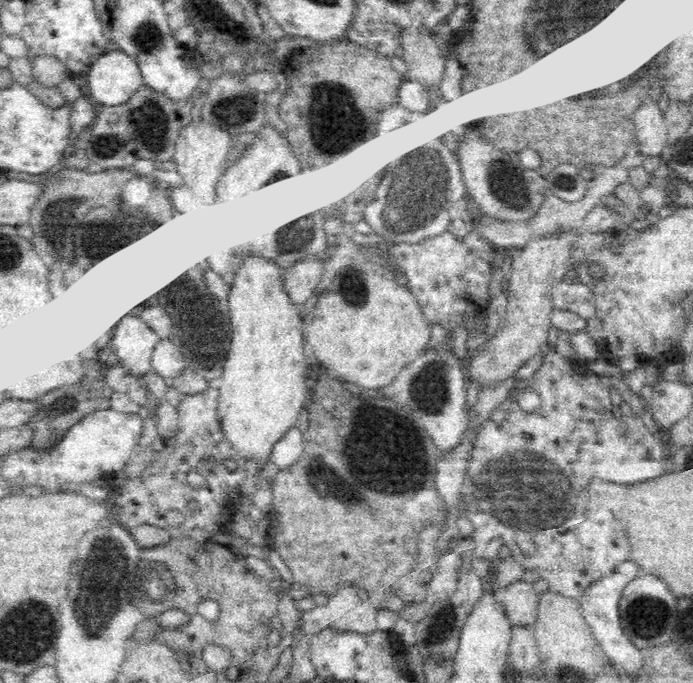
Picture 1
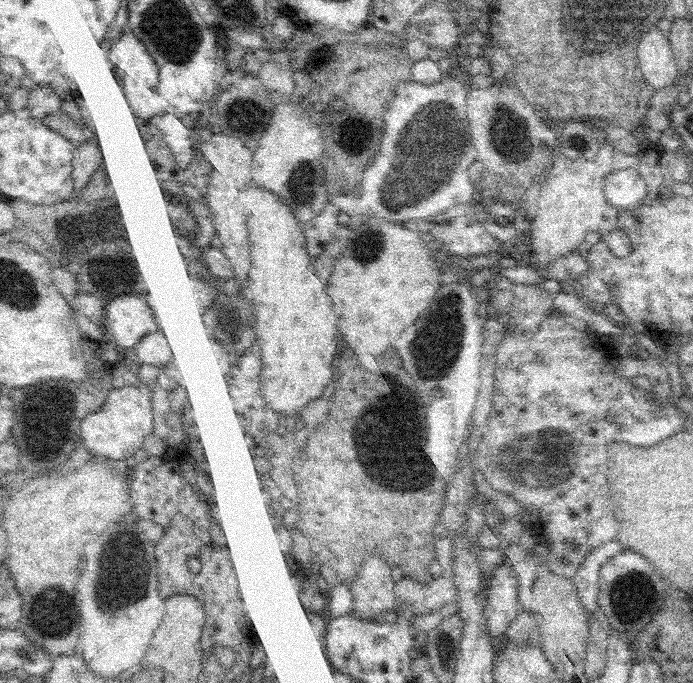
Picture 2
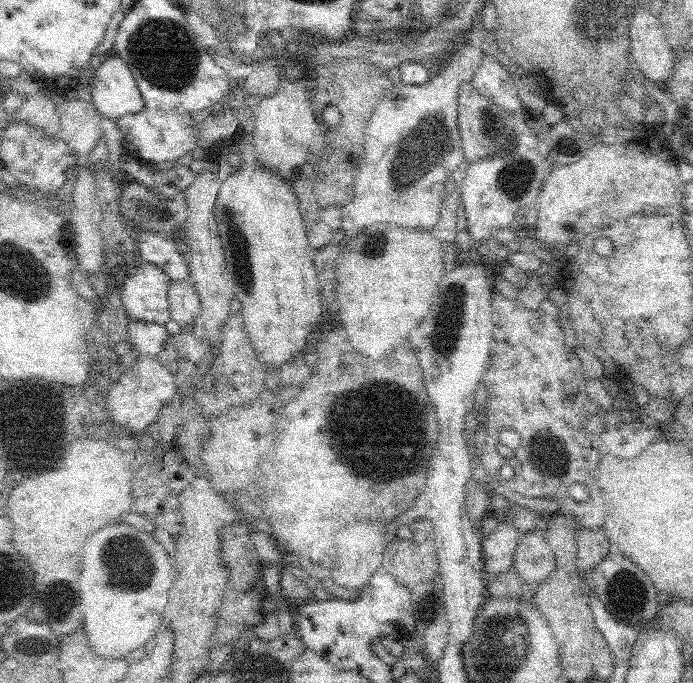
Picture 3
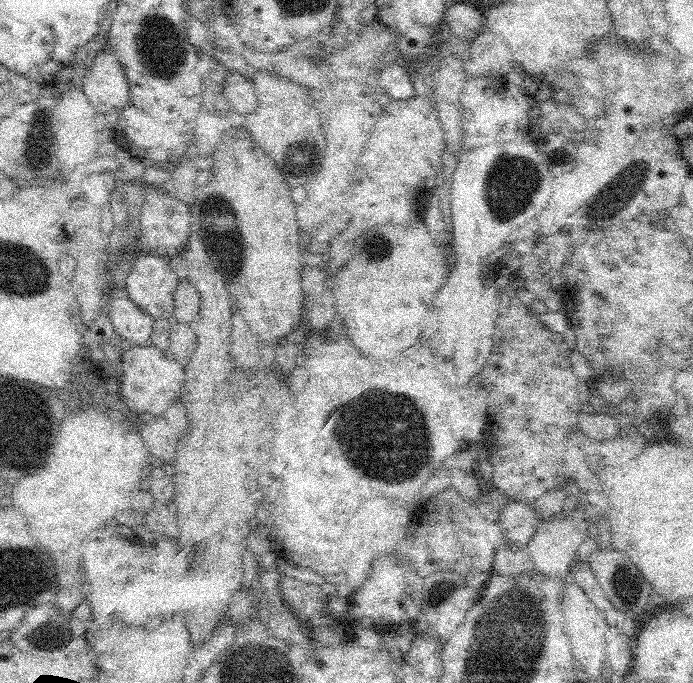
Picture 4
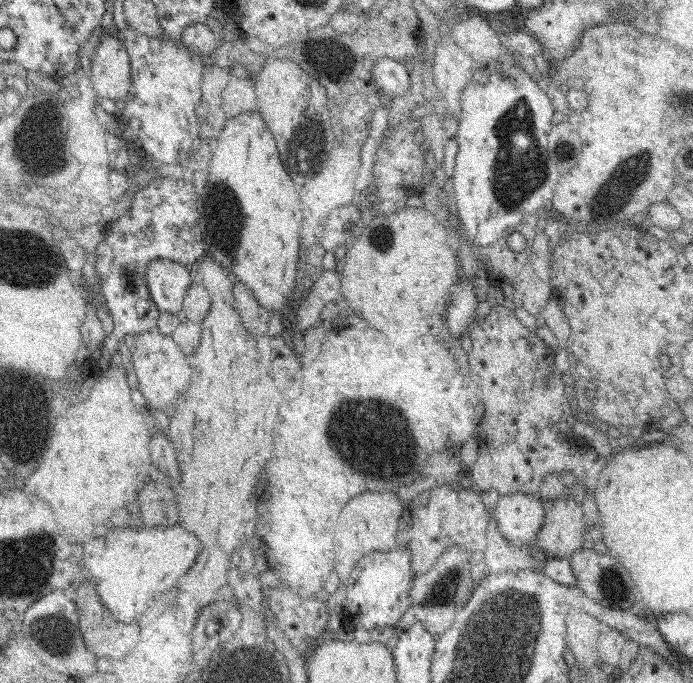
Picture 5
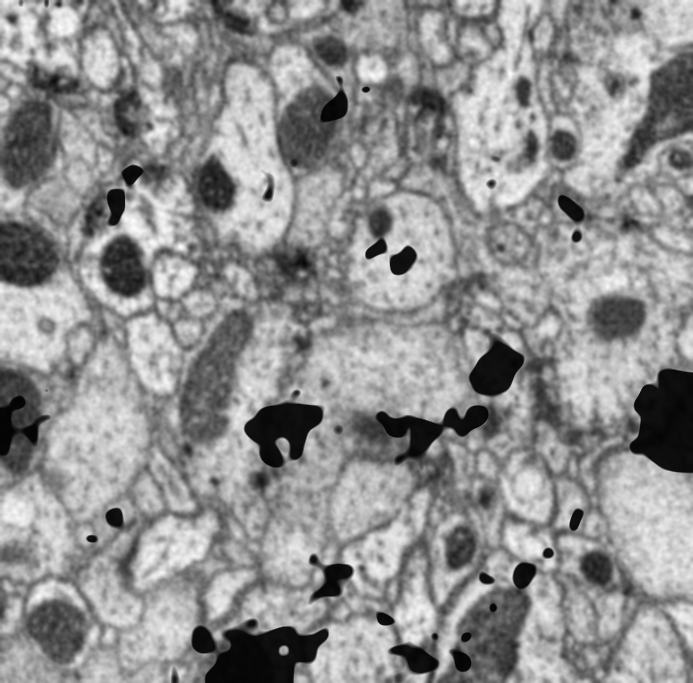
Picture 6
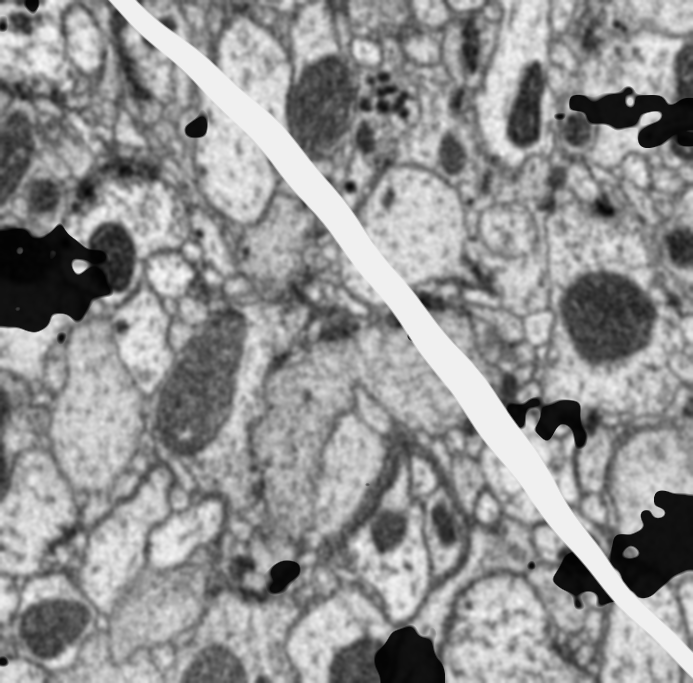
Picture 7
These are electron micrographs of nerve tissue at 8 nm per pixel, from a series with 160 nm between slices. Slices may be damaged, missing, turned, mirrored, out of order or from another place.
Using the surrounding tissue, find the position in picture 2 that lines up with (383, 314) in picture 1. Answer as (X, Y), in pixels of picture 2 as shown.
(388, 282)

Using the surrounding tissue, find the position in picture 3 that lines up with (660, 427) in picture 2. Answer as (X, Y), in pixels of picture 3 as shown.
(645, 438)

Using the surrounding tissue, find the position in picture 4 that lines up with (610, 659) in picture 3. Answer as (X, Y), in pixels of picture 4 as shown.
(615, 662)

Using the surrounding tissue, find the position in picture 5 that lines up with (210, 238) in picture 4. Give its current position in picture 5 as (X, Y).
(216, 232)

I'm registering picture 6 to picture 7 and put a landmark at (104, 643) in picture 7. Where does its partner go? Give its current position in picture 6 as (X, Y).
(117, 632)

